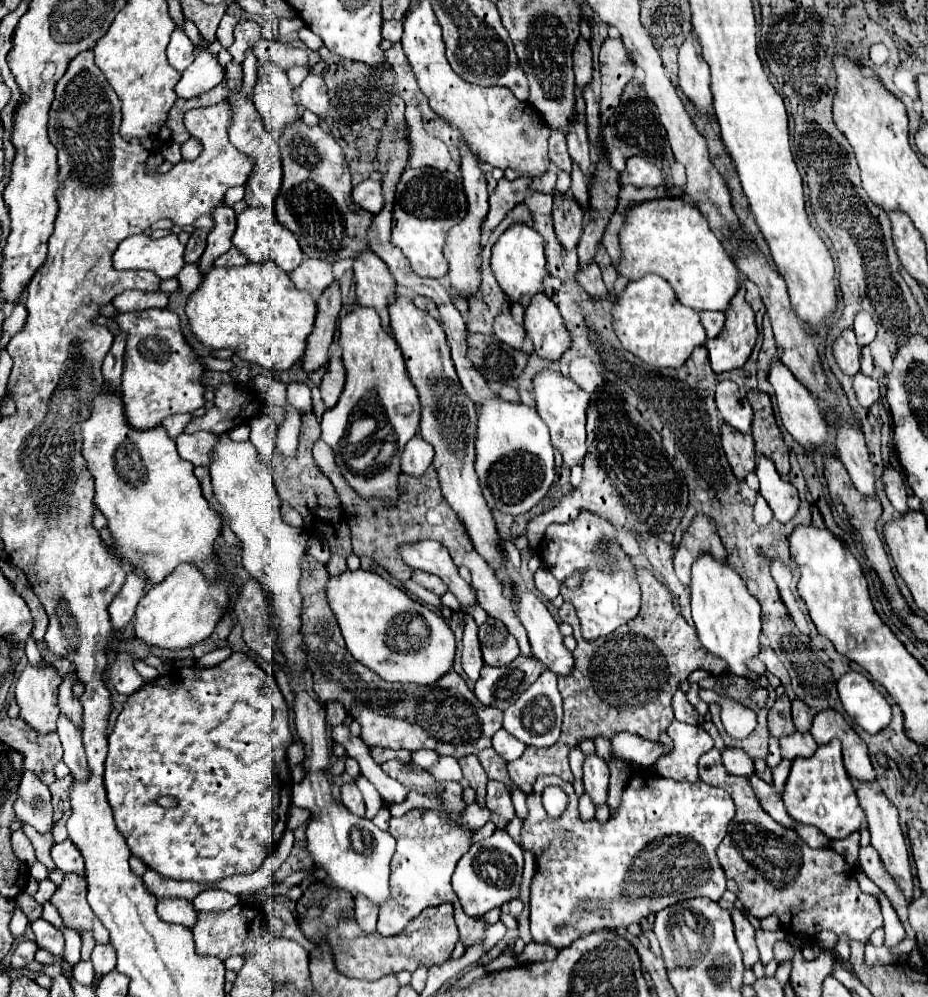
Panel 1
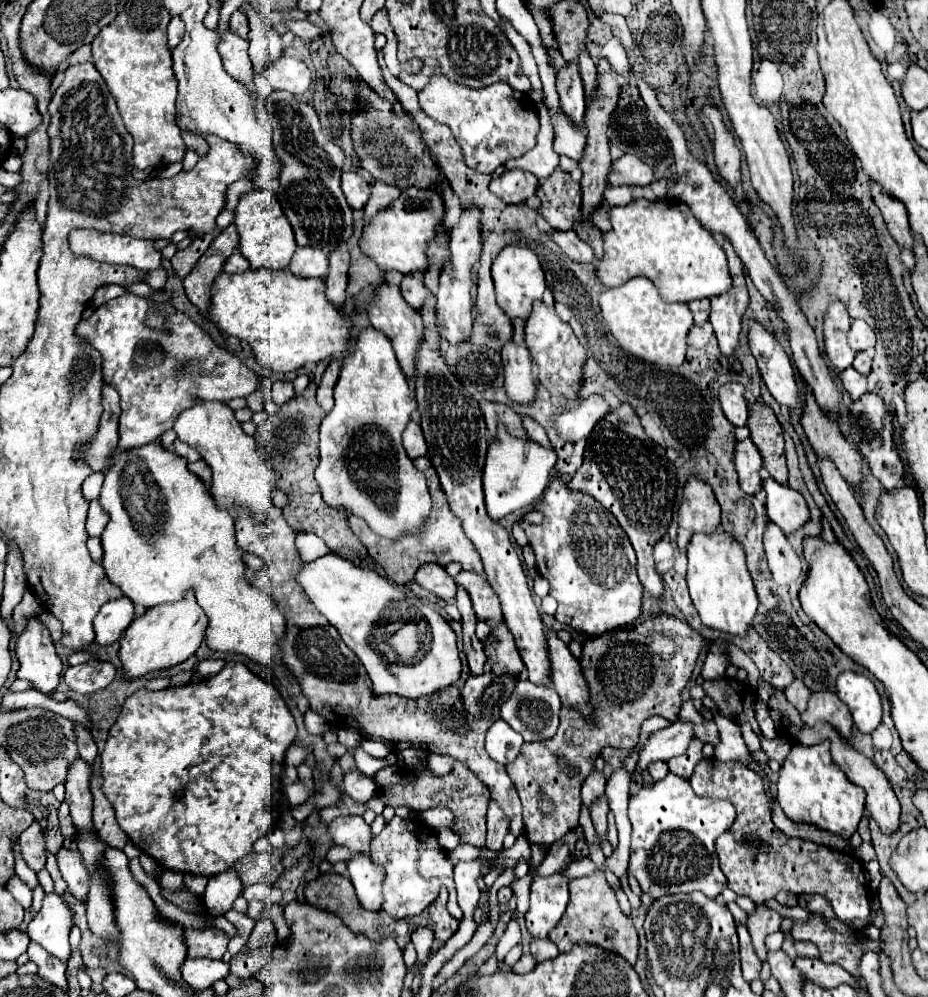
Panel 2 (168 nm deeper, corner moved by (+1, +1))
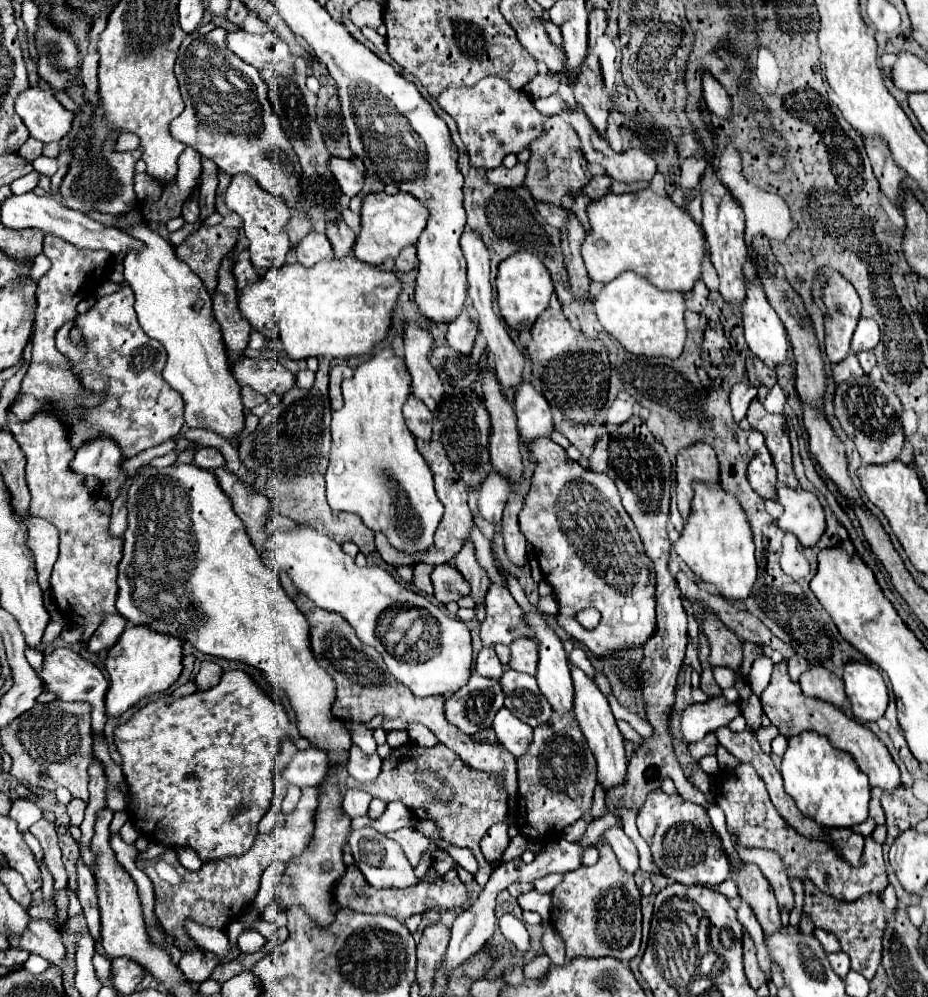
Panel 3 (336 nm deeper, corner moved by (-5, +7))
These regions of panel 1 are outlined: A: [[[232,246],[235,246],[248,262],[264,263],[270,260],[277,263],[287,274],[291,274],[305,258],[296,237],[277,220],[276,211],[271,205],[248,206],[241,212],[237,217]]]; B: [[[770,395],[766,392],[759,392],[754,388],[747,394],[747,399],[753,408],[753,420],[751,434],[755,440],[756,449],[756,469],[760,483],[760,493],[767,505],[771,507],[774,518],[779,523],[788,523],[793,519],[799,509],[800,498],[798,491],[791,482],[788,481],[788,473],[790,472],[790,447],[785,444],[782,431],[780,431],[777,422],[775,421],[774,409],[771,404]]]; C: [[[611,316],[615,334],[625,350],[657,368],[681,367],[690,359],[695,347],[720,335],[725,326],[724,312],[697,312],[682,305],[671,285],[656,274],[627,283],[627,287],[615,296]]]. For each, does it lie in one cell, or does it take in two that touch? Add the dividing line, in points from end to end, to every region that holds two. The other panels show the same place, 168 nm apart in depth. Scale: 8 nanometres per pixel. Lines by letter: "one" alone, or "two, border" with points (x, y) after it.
A: one
B: two, border (757, 456), (766, 456), (778, 474), (783, 479), (787, 479)
C: two, border (698, 312), (700, 324), (708, 338)

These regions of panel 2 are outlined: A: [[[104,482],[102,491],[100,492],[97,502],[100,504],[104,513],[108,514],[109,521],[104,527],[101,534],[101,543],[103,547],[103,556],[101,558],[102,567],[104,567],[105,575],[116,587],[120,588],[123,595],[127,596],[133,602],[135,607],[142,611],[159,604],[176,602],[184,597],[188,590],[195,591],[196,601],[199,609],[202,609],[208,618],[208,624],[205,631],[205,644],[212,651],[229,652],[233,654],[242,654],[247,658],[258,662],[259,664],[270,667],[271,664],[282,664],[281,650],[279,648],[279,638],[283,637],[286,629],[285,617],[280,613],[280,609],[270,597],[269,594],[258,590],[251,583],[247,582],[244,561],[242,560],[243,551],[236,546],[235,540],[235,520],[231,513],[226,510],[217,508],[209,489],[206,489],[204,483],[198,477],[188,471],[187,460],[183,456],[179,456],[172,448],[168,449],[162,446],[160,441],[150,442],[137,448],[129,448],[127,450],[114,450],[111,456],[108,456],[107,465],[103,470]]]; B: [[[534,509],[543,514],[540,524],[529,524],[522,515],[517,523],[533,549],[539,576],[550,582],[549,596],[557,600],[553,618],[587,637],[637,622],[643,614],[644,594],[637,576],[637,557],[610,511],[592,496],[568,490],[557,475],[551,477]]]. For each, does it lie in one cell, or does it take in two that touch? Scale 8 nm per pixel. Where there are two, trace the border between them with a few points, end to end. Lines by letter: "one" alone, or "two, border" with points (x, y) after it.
A: one
B: one

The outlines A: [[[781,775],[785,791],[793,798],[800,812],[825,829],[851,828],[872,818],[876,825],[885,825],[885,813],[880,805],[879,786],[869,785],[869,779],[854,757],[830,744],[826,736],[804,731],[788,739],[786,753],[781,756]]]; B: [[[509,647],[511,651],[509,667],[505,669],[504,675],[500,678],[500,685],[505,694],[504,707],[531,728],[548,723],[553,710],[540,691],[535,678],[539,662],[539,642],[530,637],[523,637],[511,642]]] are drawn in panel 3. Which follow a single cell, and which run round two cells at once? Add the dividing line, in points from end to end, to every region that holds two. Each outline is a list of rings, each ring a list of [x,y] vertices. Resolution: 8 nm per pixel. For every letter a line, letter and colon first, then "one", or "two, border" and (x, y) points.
A: two, border (871, 787), (868, 803), (869, 816)
B: two, border (509, 667), (522, 672), (534, 676)

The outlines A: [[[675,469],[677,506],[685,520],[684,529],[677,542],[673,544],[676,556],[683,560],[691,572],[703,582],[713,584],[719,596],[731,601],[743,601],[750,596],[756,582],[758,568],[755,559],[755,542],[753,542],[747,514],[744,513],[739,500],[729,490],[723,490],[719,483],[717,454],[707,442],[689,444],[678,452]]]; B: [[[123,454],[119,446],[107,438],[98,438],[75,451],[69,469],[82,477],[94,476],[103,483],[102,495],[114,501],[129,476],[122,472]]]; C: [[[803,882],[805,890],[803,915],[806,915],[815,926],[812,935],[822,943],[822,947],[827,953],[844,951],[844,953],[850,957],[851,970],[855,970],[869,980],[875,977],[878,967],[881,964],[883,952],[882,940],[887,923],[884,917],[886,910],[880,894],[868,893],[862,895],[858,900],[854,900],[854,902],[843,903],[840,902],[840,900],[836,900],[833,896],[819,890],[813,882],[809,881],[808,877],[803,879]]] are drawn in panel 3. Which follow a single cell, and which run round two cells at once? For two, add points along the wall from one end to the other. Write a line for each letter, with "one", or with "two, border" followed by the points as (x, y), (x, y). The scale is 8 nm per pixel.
A: two, border (718, 483), (711, 484), (696, 480), (692, 484), (693, 494), (686, 520)
B: one
C: two, border (815, 928), (826, 929), (830, 932), (837, 939), (842, 950)

